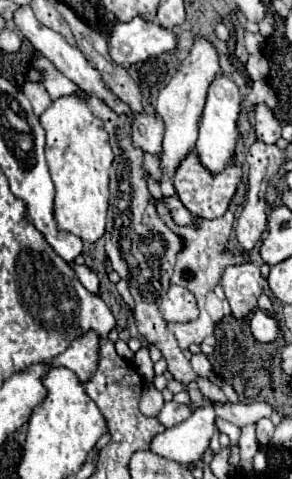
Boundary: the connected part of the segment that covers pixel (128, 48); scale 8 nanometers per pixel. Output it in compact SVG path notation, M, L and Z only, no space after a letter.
M134 17L128 23L114 21L110 25L108 53L120 67L130 67L132 63L146 61L148 57L172 51L174 47L176 35L172 31L140 17Z

